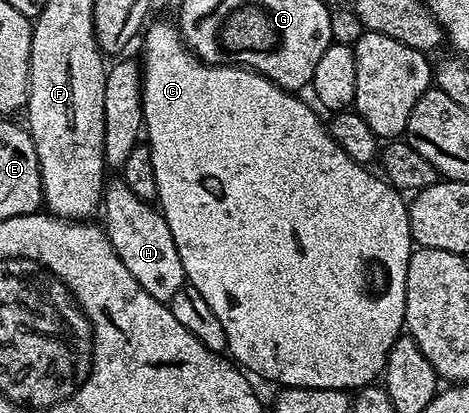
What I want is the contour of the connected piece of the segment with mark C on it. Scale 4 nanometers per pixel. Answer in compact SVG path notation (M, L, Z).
M174 22L153 23L141 35L141 74L145 143L151 148L153 173L157 176L157 207L169 225L169 233L173 233L173 245L177 245L186 282L205 297L205 305L213 309L217 321L221 321L221 329L225 329L226 354L244 372L272 379L283 387L316 387L351 393L374 384L382 376L389 349L405 327L405 289L413 250L408 200L386 178L375 176L364 164L353 161L353 157L337 145L328 124L319 120L320 112L299 99L303 97L279 87L250 67L201 63L183 42Z

